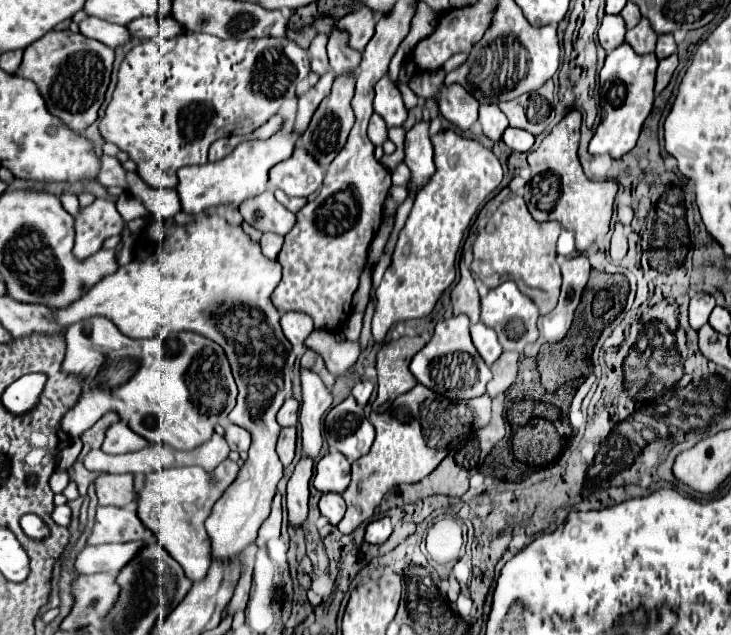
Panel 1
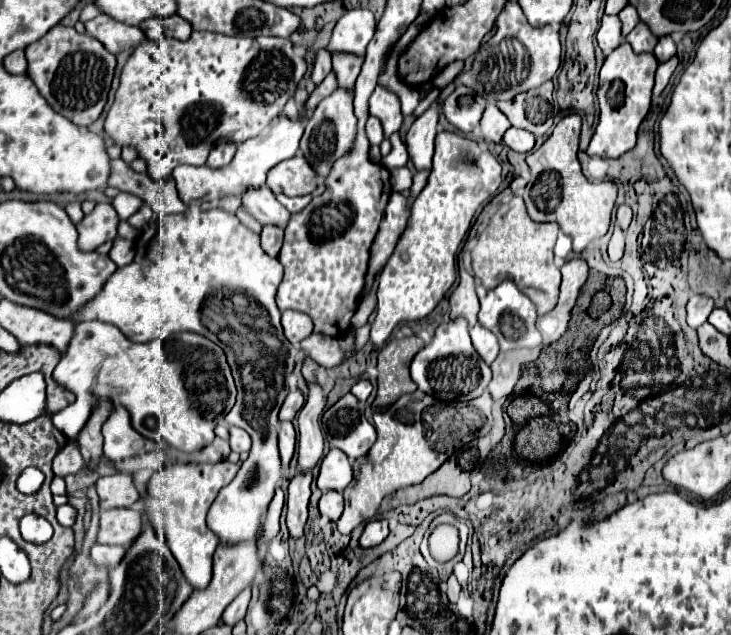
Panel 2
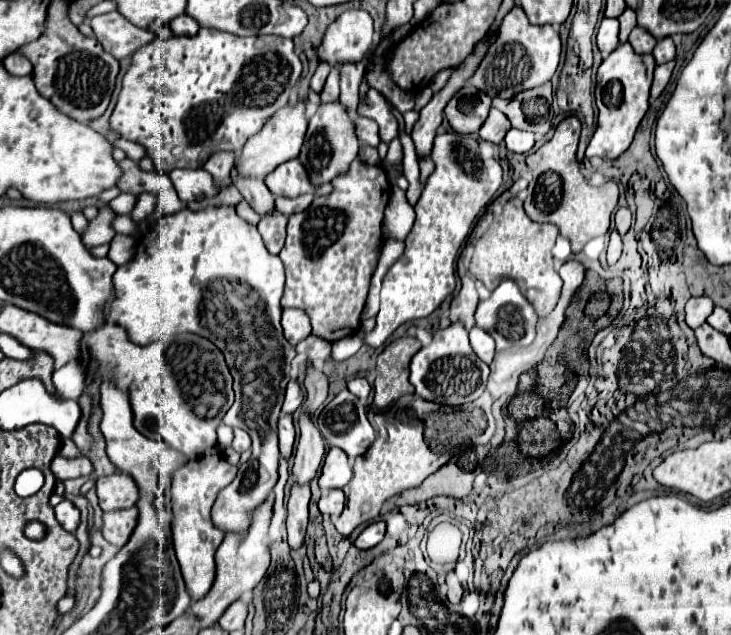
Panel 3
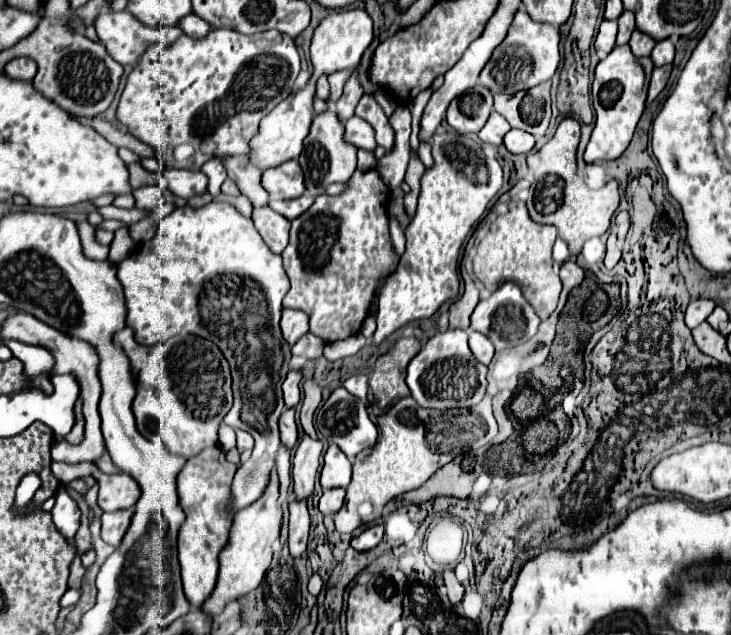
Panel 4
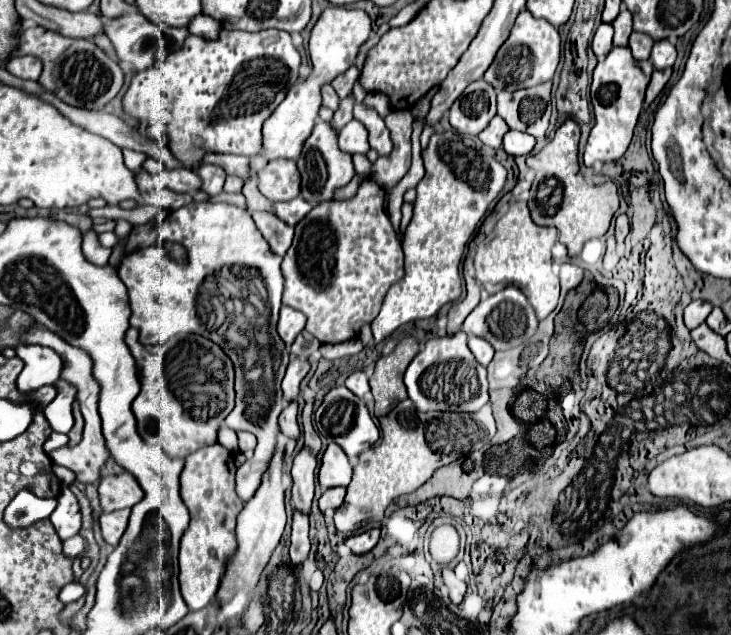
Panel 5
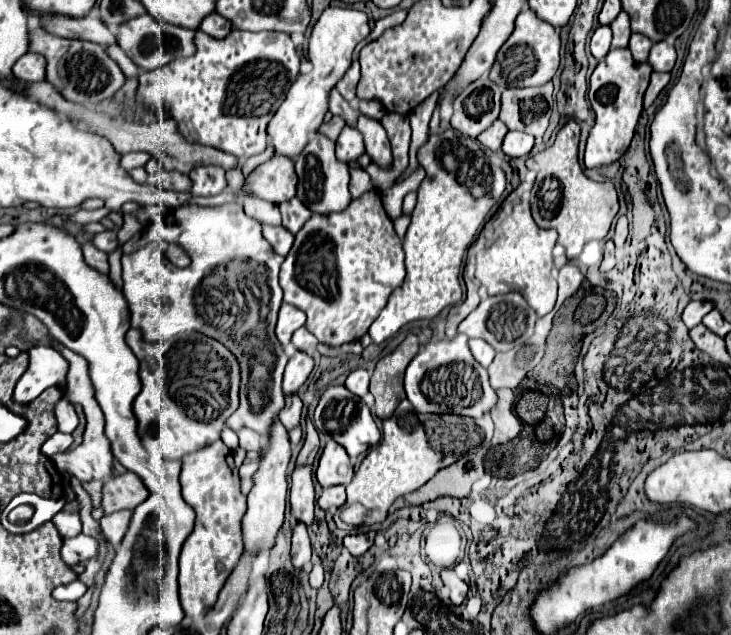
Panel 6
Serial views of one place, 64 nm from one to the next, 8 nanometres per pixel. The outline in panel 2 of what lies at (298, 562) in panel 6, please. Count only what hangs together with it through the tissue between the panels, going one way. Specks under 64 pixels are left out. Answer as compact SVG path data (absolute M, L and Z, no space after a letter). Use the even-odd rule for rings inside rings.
M298 474L290 480L290 486L288 486L286 526L290 530L290 538L294 540L304 536L304 524L308 520L310 482L312 482L312 474Z

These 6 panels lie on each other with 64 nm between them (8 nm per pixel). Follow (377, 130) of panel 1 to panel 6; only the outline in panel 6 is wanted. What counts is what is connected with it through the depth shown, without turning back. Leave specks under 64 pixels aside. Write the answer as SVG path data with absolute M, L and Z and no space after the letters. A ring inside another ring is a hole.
M344 126L336 140L336 158L344 162L352 162L360 154L364 154L362 134L352 126Z

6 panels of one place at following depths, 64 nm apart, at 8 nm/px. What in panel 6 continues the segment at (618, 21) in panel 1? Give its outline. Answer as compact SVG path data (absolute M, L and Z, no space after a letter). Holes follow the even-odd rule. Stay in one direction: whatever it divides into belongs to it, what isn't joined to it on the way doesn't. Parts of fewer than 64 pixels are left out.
M598 26L592 34L592 40L590 40L590 52L592 56L600 62L604 60L604 56L608 54L610 50L610 40L612 40L612 30L610 26Z

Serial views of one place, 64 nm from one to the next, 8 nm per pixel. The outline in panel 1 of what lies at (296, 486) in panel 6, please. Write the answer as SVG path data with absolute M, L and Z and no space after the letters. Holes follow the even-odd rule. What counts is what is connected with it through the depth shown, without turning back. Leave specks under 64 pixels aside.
M300 370L302 374L302 406L300 406L300 426L302 426L302 454L310 460L318 460L322 448L322 416L330 410L332 394L322 384L322 380L312 370Z

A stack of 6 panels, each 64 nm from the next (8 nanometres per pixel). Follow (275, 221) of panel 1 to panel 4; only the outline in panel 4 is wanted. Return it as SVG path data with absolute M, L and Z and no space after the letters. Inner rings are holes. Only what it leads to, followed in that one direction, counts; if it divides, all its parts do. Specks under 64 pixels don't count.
M226 156L224 168L228 176L238 184L240 192L250 198L254 206L266 206L268 194L260 186L260 170L248 160L248 156Z

